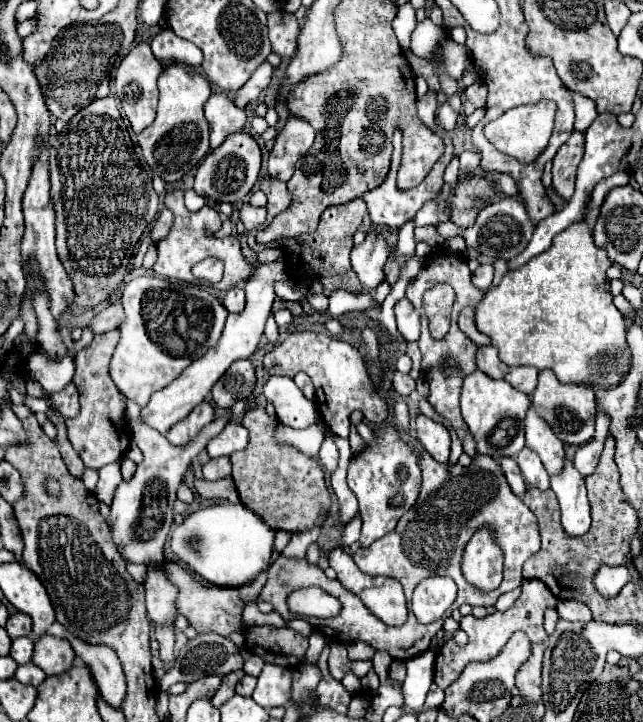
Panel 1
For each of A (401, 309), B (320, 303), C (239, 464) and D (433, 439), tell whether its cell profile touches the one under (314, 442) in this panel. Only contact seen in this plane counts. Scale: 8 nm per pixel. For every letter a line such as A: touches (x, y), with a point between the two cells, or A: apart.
A: apart
B: apart
C: touches (290, 445)
D: apart

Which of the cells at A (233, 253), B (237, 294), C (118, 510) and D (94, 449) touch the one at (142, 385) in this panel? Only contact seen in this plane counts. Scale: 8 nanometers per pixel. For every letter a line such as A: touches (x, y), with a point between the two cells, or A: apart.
A: touches (172, 278)
B: touches (224, 307)
C: touches (134, 402)
D: touches (109, 364)

